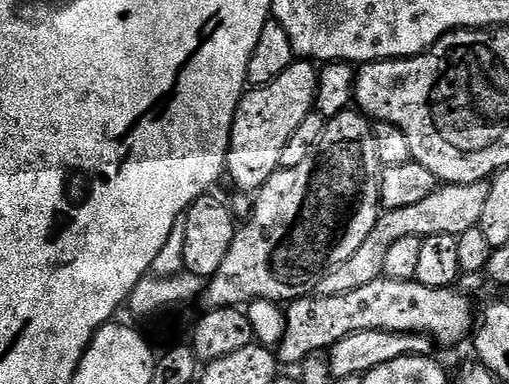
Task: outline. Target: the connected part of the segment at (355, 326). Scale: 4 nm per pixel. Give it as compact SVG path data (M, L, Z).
M385 277L368 281L368 285L352 289L352 293L311 293L293 300L285 308L284 333L276 344L277 360L282 365L301 364L302 360L336 345L340 337L348 337L348 333L360 333L364 329L428 333L435 344L454 347L465 339L467 342L476 326L476 307L474 311L470 301L469 294L462 294L454 287L429 287L412 279L394 281Z

